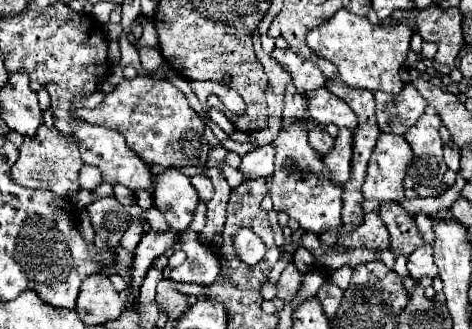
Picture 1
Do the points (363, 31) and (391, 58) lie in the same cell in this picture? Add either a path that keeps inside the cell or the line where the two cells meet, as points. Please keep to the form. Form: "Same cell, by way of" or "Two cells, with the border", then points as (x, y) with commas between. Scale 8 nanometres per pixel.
Same cell, by way of (381, 46)

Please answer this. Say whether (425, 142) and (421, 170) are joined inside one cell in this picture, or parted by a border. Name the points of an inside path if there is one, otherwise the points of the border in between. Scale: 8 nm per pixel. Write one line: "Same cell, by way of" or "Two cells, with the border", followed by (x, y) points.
Same cell, by way of (425, 156)

